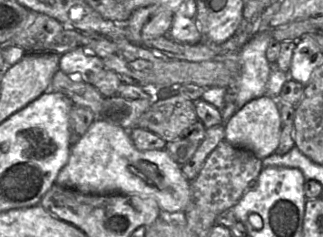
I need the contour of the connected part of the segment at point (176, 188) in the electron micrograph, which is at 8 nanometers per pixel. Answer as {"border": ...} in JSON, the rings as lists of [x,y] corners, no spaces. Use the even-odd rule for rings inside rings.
{"border":[[[96,119],[78,143],[70,149],[69,159],[55,184],[83,193],[122,193],[154,199],[162,212],[184,212],[191,202],[191,185],[166,149],[138,150],[129,130],[104,119]]]}

